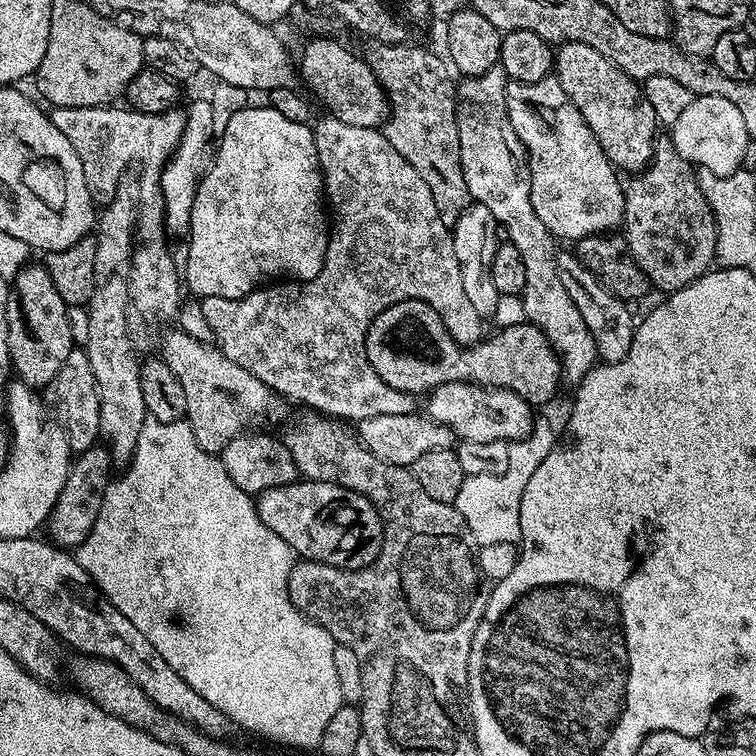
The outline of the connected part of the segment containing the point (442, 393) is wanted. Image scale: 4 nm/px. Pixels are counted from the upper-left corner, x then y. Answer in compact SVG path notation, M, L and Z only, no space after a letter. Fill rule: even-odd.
M465 380L446 382L427 393L429 420L445 424L460 440L470 442L516 441L531 434L533 405L509 388L486 388L483 384L467 384Z

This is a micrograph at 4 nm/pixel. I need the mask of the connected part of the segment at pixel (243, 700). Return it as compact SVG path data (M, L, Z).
M151 418L145 420L142 434L138 434L138 446L134 446L132 461L109 483L102 510L90 534L75 549L74 555L82 570L86 570L86 574L90 574L92 581L100 587L101 594L111 604L118 606L118 610L122 610L122 614L126 614L126 618L130 618L130 622L134 622L134 626L138 626L138 630L142 630L142 634L150 638L158 654L162 654L162 658L166 658L166 662L170 662L170 666L178 670L178 678L182 678L194 691L202 694L202 698L206 698L210 706L218 706L218 710L227 714L237 729L245 728L248 732L269 736L270 739L277 740L280 744L289 744L292 748L319 749L322 730L326 730L330 718L338 714L344 703L342 690L338 686L338 669L334 667L337 637L331 636L323 623L309 618L301 609L292 605L292 599L288 596L288 579L294 563L292 548L282 542L282 538L278 538L278 534L274 534L274 530L270 530L266 522L262 522L255 499L234 486L234 481L230 479L230 474L226 474L224 464L219 458L202 450L187 419L175 420L169 424Z

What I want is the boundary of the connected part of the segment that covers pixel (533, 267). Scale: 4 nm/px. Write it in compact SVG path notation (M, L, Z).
M499 66L486 70L486 74L459 81L456 121L462 174L466 178L469 197L475 203L486 206L486 210L494 214L497 225L505 224L510 233L508 243L518 246L518 254L522 254L522 263L526 265L523 319L546 334L560 360L563 379L575 386L591 368L596 367L596 347L590 330L586 330L586 322L582 322L582 314L578 314L578 306L574 306L570 294L566 294L566 286L562 286L556 265L557 237L542 226L542 218L538 218L534 214L534 206L530 206L528 157L524 143L508 121L506 86L509 82L504 69Z

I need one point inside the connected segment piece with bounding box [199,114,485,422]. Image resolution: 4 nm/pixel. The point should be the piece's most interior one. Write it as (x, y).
(306, 340)

